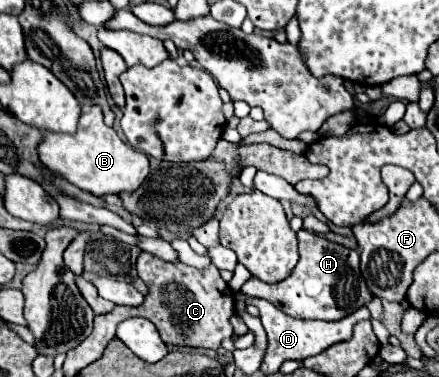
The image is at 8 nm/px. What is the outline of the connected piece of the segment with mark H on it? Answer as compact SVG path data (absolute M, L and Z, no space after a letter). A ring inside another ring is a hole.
M308 230L298 232L298 244L300 244L300 260L288 278L276 284L268 284L260 282L256 276L250 276L250 280L244 282L240 290L248 296L270 300L276 308L284 310L292 318L340 320L366 304L366 282L358 268L360 256L356 250L334 244ZM308 278L312 278L312 290Z

